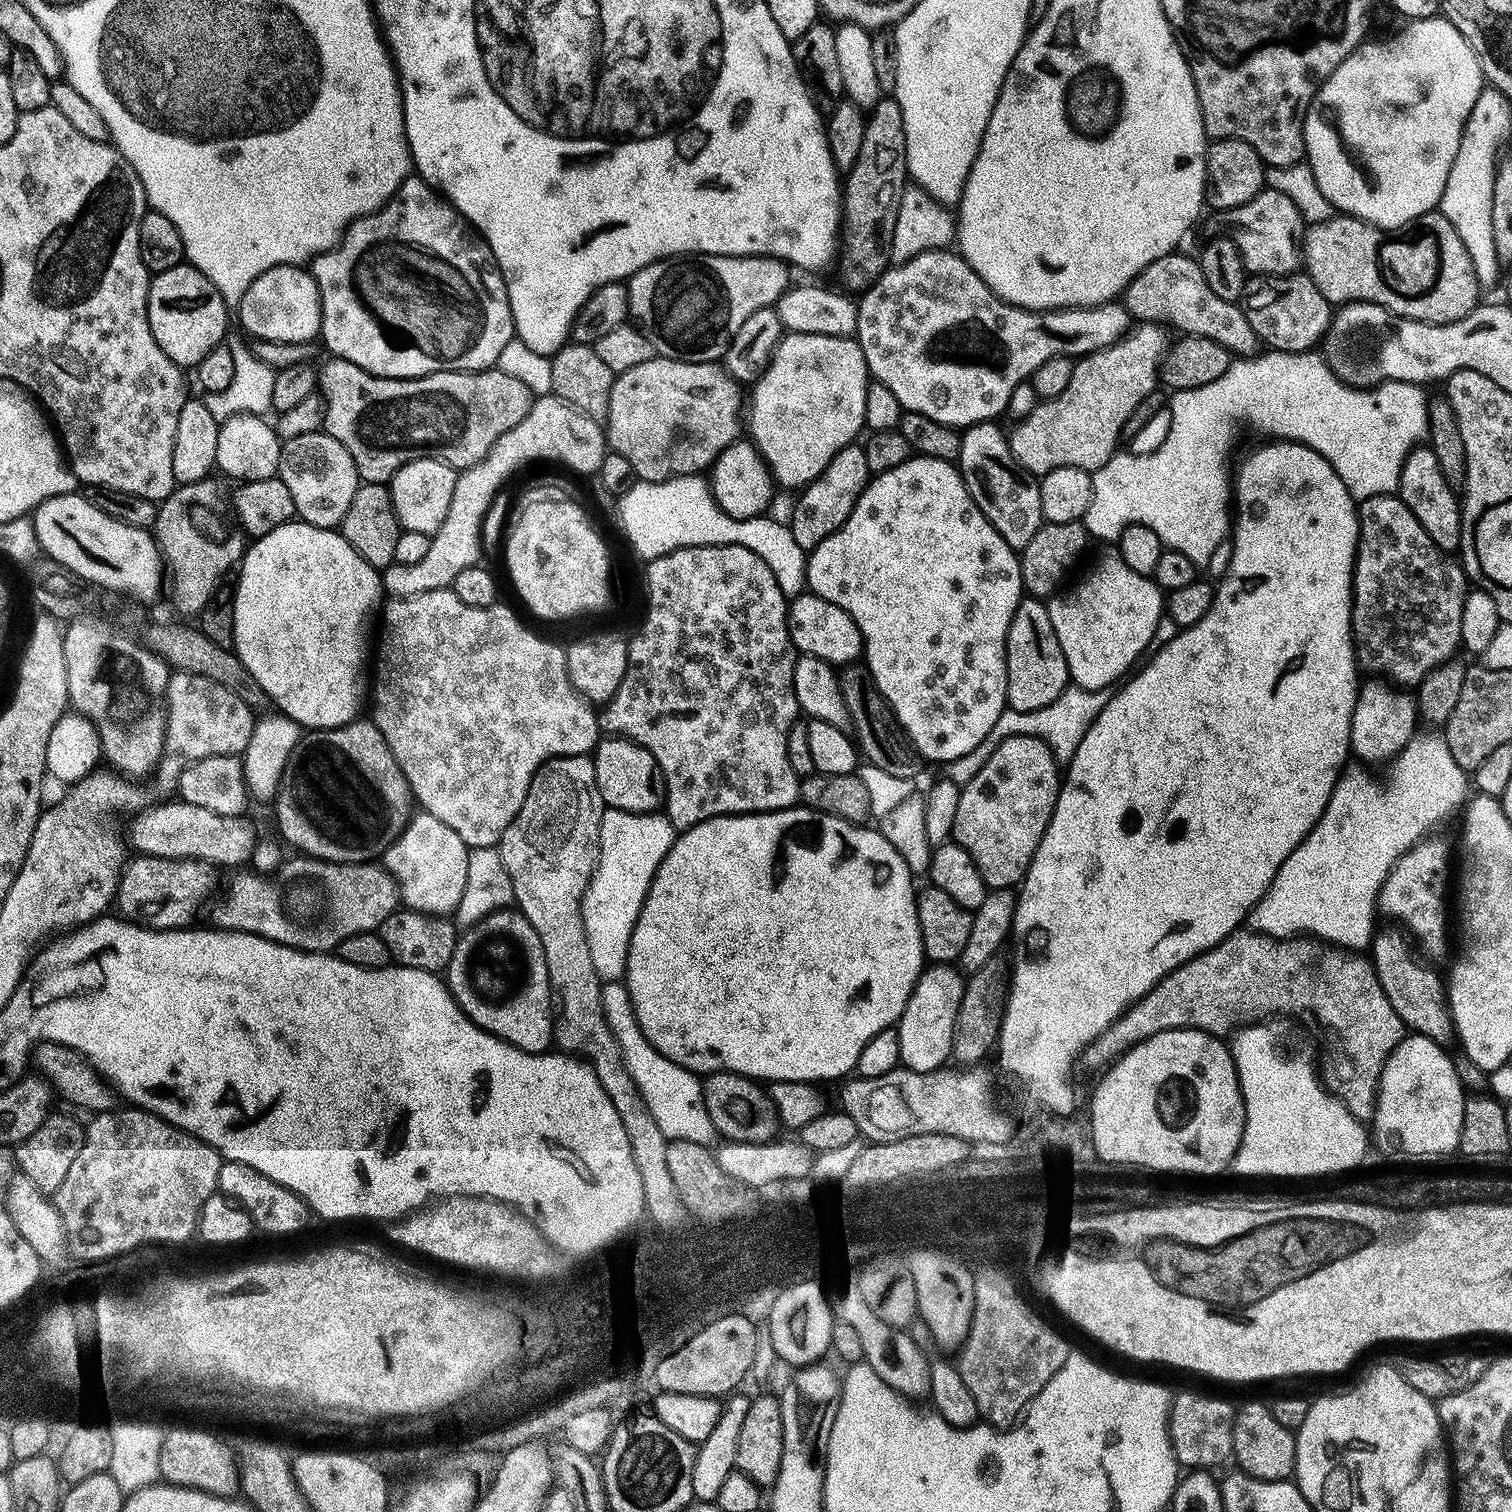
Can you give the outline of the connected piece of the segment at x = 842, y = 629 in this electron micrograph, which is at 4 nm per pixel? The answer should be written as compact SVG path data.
M801 594L788 605L788 629L797 653L813 656L833 666L843 666L861 659L864 639L850 614L821 596Z

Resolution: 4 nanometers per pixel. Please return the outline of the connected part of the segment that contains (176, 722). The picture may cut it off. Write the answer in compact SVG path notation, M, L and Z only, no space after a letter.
M176 670L168 677L168 695L166 699L168 701L168 721L166 722L164 752L160 756L160 762L156 765L154 773L155 779L160 779L162 791L175 793L180 782L182 770L186 770L186 766L190 766L202 758L240 756L247 750L247 742L250 740L254 723L254 712L231 689L196 673Z

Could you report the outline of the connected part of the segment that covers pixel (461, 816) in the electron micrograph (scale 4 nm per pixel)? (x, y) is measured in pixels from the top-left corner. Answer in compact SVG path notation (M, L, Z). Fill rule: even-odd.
M451 587L439 588L438 590L426 590L424 593L416 593L412 597L404 599L392 598L383 605L382 616L384 612L384 625L379 625L378 634L380 630L380 649L375 649L374 652L374 674L376 670L376 685L374 683L370 688L370 700L372 696L372 713L370 719L373 724L378 726L380 733L386 738L386 742L390 746L390 750L394 754L394 758L398 762L398 766L402 770L402 774L408 780L408 786L412 789L412 794L415 803L419 805L423 811L434 814L434 818L438 818L438 822L446 822L446 826L450 826L450 830L454 830L454 834L458 834L458 838L462 838L462 842L468 845L469 849L473 848L491 848L499 845L502 834L506 830L506 826L510 826L510 822L518 814L518 810L522 806L522 802L526 798L526 790L530 786L530 782L534 778L537 770L543 766L548 760L553 760L556 756L587 756L595 749L596 745L602 739L600 731L600 721L598 719L598 712L593 705L589 704L583 696L576 693L576 688L570 682L568 677L568 667L564 661L564 648L561 645L551 644L548 640L543 640L536 632L531 632L510 609L507 608L503 602L497 602L490 605L488 608L479 608L478 606L468 606L453 592ZM512 689L516 690L516 701L512 704Z

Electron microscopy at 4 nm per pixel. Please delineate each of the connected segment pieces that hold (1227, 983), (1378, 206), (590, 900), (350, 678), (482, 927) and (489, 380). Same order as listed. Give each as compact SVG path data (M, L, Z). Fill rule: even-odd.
M1237 930L1232 932L1222 943L1214 945L1213 948L1206 950L1201 956L1196 956L1190 962L1178 966L1178 970L1166 974L1166 978L1162 978L1157 982L1138 1003L1131 1004L1097 1040L1090 1042L1090 1046L1086 1046L1082 1057L1082 1064L1085 1064L1088 1068L1107 1069L1109 1065L1123 1056L1125 1052L1129 1052L1135 1044L1171 1028L1197 1028L1203 1032L1211 1032L1214 1036L1223 1037L1225 1035L1224 1032L1229 1031L1228 1033L1231 1033L1237 1026L1247 1026L1267 1021L1271 1017L1268 1016L1271 1012L1289 1012L1290 1015L1297 1016L1306 1027L1312 1028L1313 1034L1320 1039L1321 1052L1320 1060L1318 1056L1318 1075L1324 1087L1344 1103L1346 1110L1350 1110L1350 1114L1354 1114L1356 1120L1361 1122L1371 1121L1374 1110L1376 1109L1376 1091L1380 1085L1380 1075L1386 1066L1386 1058L1390 1058L1392 1051L1403 1042L1406 1029L1402 1018L1398 1018L1394 1006L1390 1006L1389 1000L1386 999L1386 993L1382 990L1382 982L1378 982L1378 974L1367 955L1353 954L1348 950L1328 950L1332 952L1324 952L1323 948L1325 947L1312 938L1277 938L1275 936L1266 936L1263 932L1254 932L1251 930Z
M1443 15L1413 20L1403 26L1405 28L1401 32L1396 32L1385 40L1368 38L1361 42L1348 55L1346 62L1342 62L1342 66L1338 66L1338 70L1334 70L1334 74L1330 74L1330 78L1326 78L1324 85L1317 90L1304 119L1304 154L1306 162L1314 170L1314 178L1317 179L1322 194L1326 194L1337 213L1357 216L1367 224L1385 230L1403 229L1439 205L1446 190L1446 178L1450 178L1450 166L1454 166L1454 154L1458 154L1464 123L1474 110L1474 102L1478 102L1478 94L1486 87L1484 72L1480 69L1480 63L1470 42L1466 42L1466 38L1462 38L1460 31L1449 20L1444 19Z
M617 808L605 811L600 827L600 861L580 904L586 959L594 966L601 981L623 981L634 926L654 874L677 835L677 829L672 827L667 815L655 812L634 814Z
M293 522L290 524L283 524L278 526L278 530L270 530L270 534L261 536L259 538L253 539L251 543L247 545L246 551L238 565L238 573L240 572L240 581L234 584L234 595L232 598L232 605L234 606L234 630L235 638L233 640L233 651L236 653L237 657L241 660L242 664L246 667L248 672L254 676L254 680L262 686L263 690L269 694L272 698L273 705L287 718L295 721L301 727L315 730L318 728L337 728L338 725L348 724L350 721L357 719L359 715L359 708L362 704L362 698L366 696L368 690L368 681L366 682L366 672L370 670L370 651L372 645L370 646L370 632L374 630L374 624L372 628L372 615L377 615L378 609L381 607L382 599L382 585L381 585L381 573L377 569L372 568L368 563L361 558L359 552L354 550L354 546L350 546L350 542L346 537L339 531L330 528L319 528L313 524L305 524L303 522Z
M511 907L499 908L496 912L491 912L486 918L482 918L477 924L472 925L471 928L463 929L456 937L454 954L450 958L446 969L446 983L448 991L456 999L456 1005L472 1019L473 1024L477 1024L479 1028L486 1030L491 1036L496 1036L499 1040L505 1040L506 1043L513 1044L515 1048L523 1052L546 1052L553 1047L554 993L552 983L548 977L546 950L542 950L542 938L538 938L538 930L534 930L534 926L530 926L530 922L520 911L513 910Z
M328 358L328 361L322 366L319 365L318 368L318 391L324 398L323 431L338 442L342 442L342 446L346 446L346 450L354 458L357 477L370 484L384 484L391 481L392 475L403 464L409 464L411 460L421 460L427 456L432 460L441 460L442 463L457 470L474 466L487 458L492 444L498 442L498 438L502 438L502 434L506 434L506 430L514 430L514 426L518 426L518 422L522 422L522 418L526 418L526 414L532 409L534 403L534 393L525 384L518 382L518 378L513 378L510 374L503 372L499 366L486 368L482 372L435 372L429 376L420 376L417 380L391 380L385 376L370 374L366 370L362 370L362 366L354 366L354 362L349 360Z

